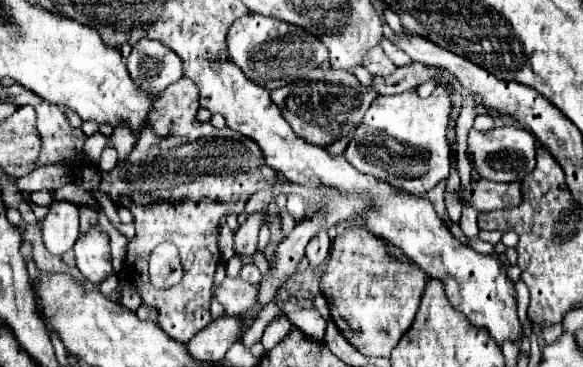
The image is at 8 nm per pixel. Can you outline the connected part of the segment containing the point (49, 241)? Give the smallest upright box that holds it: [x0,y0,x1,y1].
[44,201,78,255]

